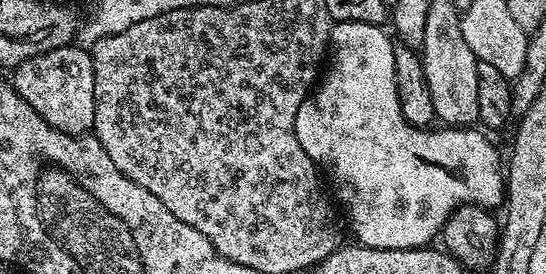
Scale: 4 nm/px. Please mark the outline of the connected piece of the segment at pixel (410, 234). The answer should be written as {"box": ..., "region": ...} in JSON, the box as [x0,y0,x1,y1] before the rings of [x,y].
{"box":[294,23,504,249],"region":[[[344,23],[341,25],[331,26],[329,46],[338,56],[330,63],[330,72],[321,80],[320,86],[313,93],[307,94],[305,101],[298,107],[296,113],[296,121],[294,122],[294,132],[296,133],[296,141],[300,141],[300,149],[304,149],[304,153],[308,153],[308,157],[323,172],[330,174],[330,179],[334,182],[334,187],[338,190],[338,199],[346,206],[346,211],[350,214],[350,223],[354,226],[354,235],[359,244],[364,247],[375,247],[376,249],[412,249],[416,245],[426,245],[431,242],[430,238],[434,234],[437,236],[439,232],[445,228],[446,220],[457,207],[463,207],[466,203],[474,203],[478,207],[494,209],[494,206],[501,204],[504,199],[504,163],[498,160],[498,151],[490,144],[490,139],[486,135],[482,135],[478,139],[478,143],[473,143],[470,138],[474,135],[475,128],[469,127],[448,127],[439,126],[439,131],[435,129],[423,129],[413,127],[404,117],[404,113],[400,109],[400,101],[398,100],[398,82],[394,76],[394,49],[395,44],[390,43],[391,36],[389,34],[382,35],[383,28],[367,27],[365,25],[355,26],[353,23]]]}

